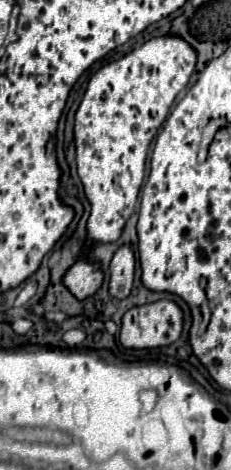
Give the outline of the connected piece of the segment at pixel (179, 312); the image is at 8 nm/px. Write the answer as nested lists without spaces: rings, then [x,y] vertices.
[[[169,299],[129,309],[121,323],[121,343],[129,349],[153,349],[175,343],[183,333],[183,309]]]

